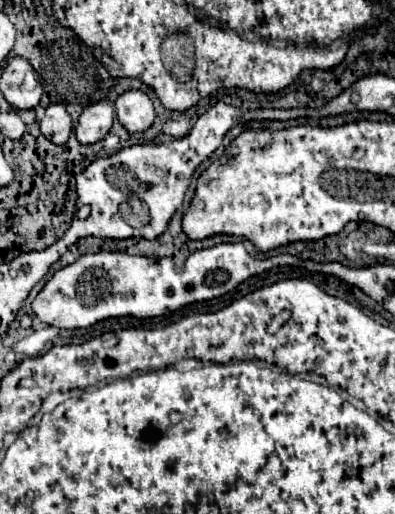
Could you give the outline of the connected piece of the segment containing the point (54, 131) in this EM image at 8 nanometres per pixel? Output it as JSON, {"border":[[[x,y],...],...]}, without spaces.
{"border":[[[50,104],[40,120],[40,132],[54,144],[64,144],[72,132],[72,118],[62,104]]]}

